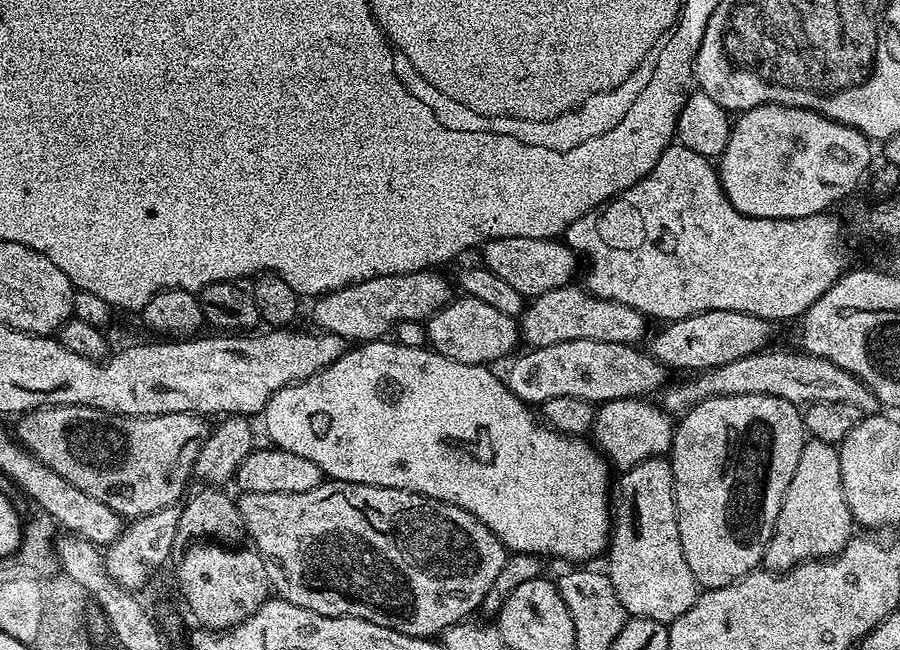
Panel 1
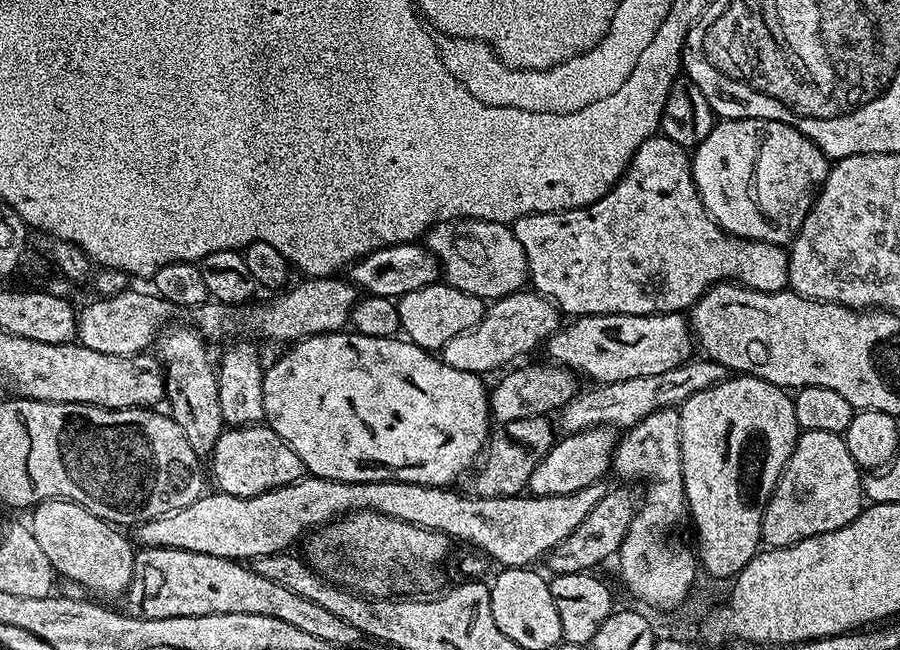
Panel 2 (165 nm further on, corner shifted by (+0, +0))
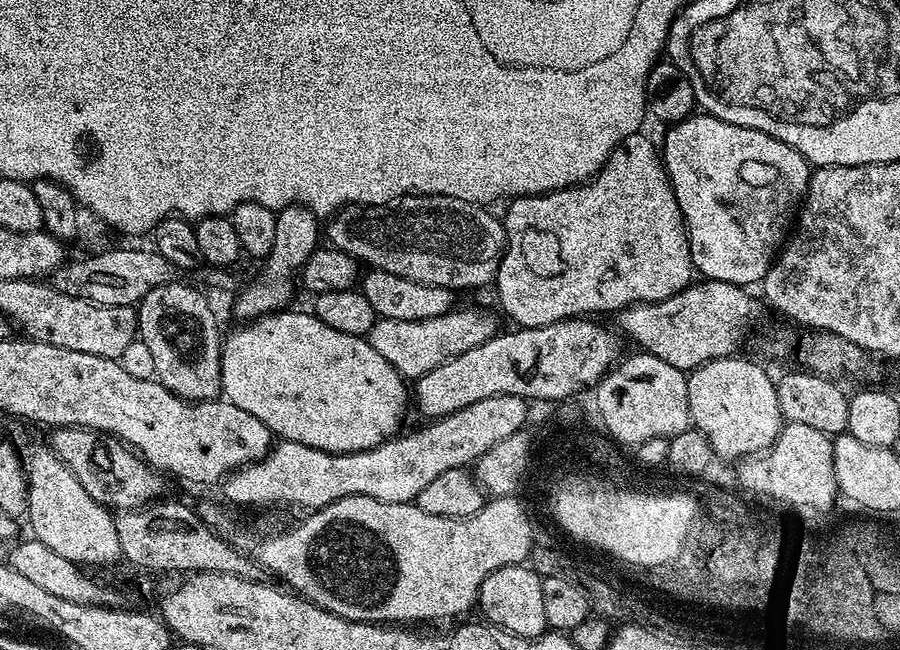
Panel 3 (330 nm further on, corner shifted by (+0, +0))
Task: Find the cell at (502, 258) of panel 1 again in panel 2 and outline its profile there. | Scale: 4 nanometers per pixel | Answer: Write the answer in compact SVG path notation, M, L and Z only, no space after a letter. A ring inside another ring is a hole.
M445 220L426 236L426 247L438 258L443 279L485 302L521 291L529 283L526 250L507 224L485 220Z

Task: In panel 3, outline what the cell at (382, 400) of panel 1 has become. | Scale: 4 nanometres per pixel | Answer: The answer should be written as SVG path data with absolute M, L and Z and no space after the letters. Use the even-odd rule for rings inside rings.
M281 310L272 313L270 316L261 316L260 319L251 321L245 326L240 326L237 332L232 332L223 337L222 347L220 349L220 361L222 362L222 389L223 399L228 400L234 406L254 414L258 422L266 422L266 426L280 440L293 440L302 442L302 446L314 446L318 450L327 452L361 452L377 448L385 440L393 439L405 427L404 415L410 412L410 388L406 383L405 377L400 372L374 350L371 339L355 336L354 334L342 334L342 330L333 330L332 327L326 326L311 311L292 312L293 310Z

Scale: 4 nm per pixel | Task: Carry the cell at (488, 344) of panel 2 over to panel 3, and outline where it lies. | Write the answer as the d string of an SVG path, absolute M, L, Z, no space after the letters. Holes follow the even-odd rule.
M459 308L422 322L377 319L370 333L374 350L378 350L401 376L415 382L430 374L430 370L438 370L442 362L450 362L450 358L458 358L458 354L466 354L466 350L474 350L474 346L482 346L482 342L497 336L496 320L490 313L479 312L476 308Z

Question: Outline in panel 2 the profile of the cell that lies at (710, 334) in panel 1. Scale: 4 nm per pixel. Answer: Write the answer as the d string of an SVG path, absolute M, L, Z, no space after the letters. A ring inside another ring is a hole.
M659 312L653 316L577 316L568 323L546 341L547 359L577 374L585 372L596 384L663 374L688 363L694 356L692 325L689 317L679 312Z

